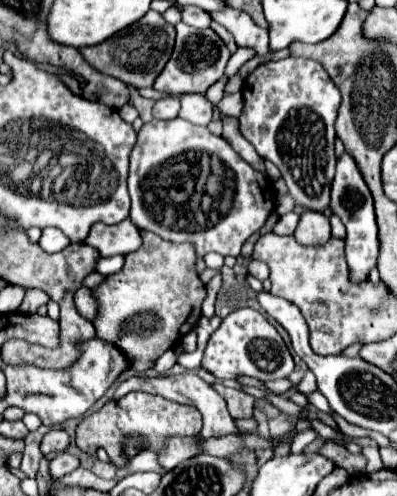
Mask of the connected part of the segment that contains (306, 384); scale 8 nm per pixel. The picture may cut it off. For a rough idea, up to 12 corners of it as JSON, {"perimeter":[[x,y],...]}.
{"perimeter":[[311,370],[305,372],[299,382],[299,392],[309,394],[317,390],[315,376]]}

